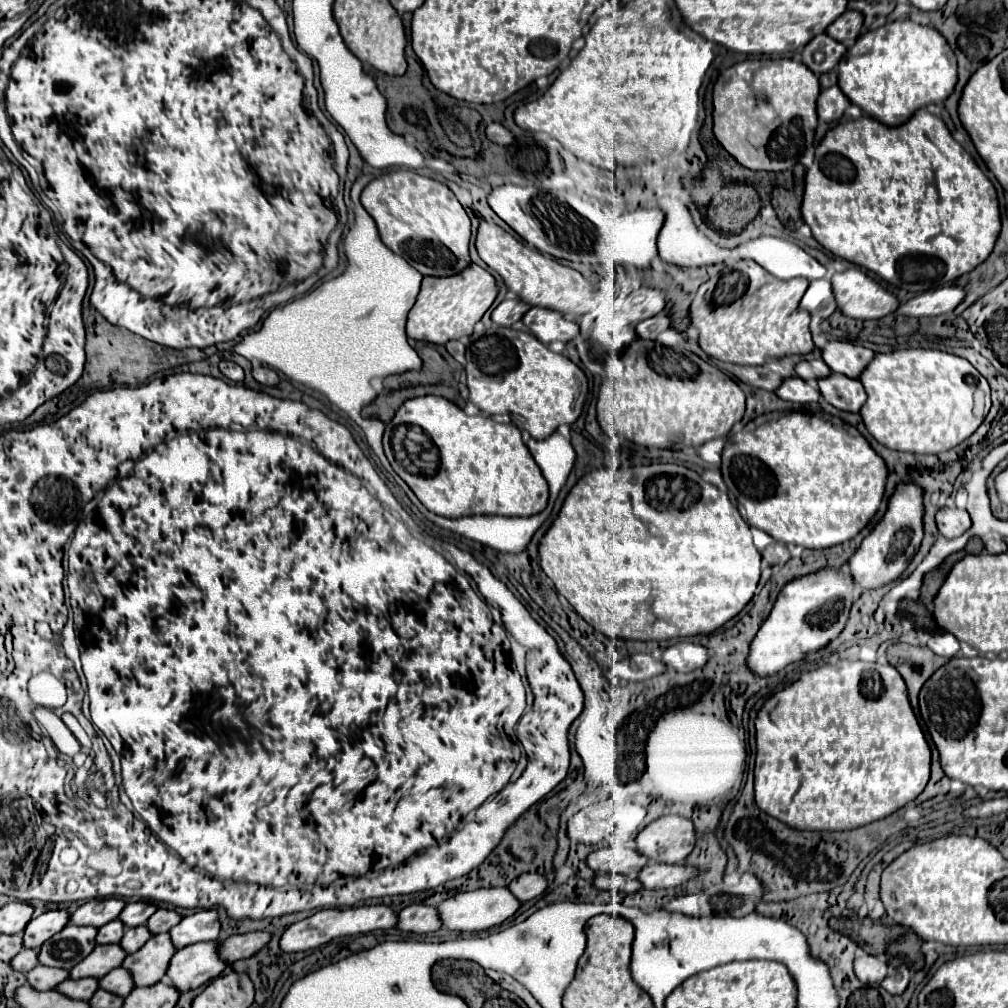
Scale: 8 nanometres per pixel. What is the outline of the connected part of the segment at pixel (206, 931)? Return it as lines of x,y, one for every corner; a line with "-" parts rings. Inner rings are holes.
209,909
209,911
197,911
185,917
169,933
171,933
173,945
181,949
199,941
213,941
219,937
219,931
221,931
219,913
215,909

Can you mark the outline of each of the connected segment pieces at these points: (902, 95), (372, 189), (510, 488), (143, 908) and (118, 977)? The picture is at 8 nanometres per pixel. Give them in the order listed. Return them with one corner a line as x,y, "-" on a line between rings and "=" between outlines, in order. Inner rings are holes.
909,19
891,21
891,23
887,23
887,25
879,27
879,29
873,29
873,31
863,33
863,35
857,39
857,43
847,51
845,59
841,59
841,63
839,63
839,87
841,87
841,91
849,97
851,103
859,105
867,115
873,115
873,119
881,119
881,123
885,123
885,125
889,125
889,127
899,127
901,123
909,121
917,109
923,109
923,107
927,107
929,103
943,103
943,101
951,95
951,91
955,89
955,85
957,85
957,57
955,57
951,45
947,43
947,39
945,39
937,29
925,27
925,25
919,25
919,23
913,23
913,21
909,21
=
397,169
373,179
361,193
365,211
375,219
381,241
407,259
421,275
445,277
463,271
469,259
471,221
453,191
415,171
=
427,395
405,401
385,429
387,435
383,437
383,447
391,467
411,487
417,499
437,515
451,519
467,515
529,517
541,513
547,507
547,481
515,425
503,425
485,415
469,417
449,399
=
133,901
133,903
125,905
125,911
121,911
119,919
129,927
137,927
137,925
143,925
155,911
157,911
157,907
151,903
=
119,967
119,969
115,969
115,971
109,971
109,975
105,975
99,983
101,983
101,989
111,991
111,993
121,995
121,997
127,997
127,995
135,989
133,975
131,975
131,971
125,969
125,967

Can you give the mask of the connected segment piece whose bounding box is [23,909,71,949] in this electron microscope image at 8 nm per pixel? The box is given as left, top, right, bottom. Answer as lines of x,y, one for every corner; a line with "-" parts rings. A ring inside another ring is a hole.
55,909
47,911
41,917
35,917
29,921
29,927
23,931
23,943
25,947
37,949
41,943
49,941
55,933
59,933
67,923
69,923
71,911
69,909

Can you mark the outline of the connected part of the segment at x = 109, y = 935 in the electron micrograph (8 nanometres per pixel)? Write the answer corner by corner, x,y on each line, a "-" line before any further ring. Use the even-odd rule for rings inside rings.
115,919
113,923
107,923
107,927
101,927
99,929
97,943
99,945
105,945
105,943
121,943
123,931
125,931
125,925
119,919

